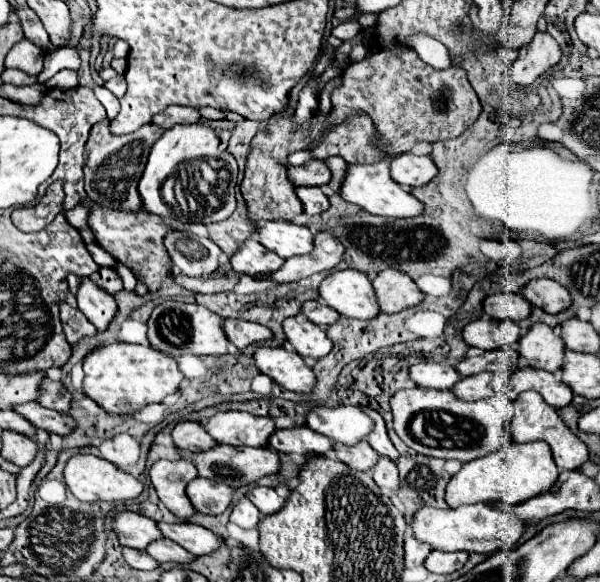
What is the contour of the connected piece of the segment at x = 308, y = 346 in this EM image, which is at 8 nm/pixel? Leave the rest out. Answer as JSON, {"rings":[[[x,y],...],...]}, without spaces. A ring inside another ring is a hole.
{"rings":[[[303,313],[285,319],[283,331],[287,341],[301,357],[319,359],[331,351],[331,341],[327,339],[327,335],[319,329],[319,325],[313,325]]]}

